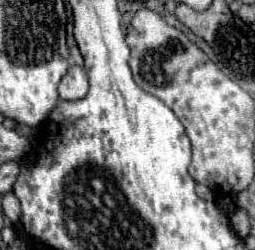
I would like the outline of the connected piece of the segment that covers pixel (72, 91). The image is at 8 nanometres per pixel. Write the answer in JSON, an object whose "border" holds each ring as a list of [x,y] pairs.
{"border":[[[71,66],[69,72],[61,78],[59,84],[59,98],[61,100],[79,100],[87,96],[87,76],[81,66]]]}

